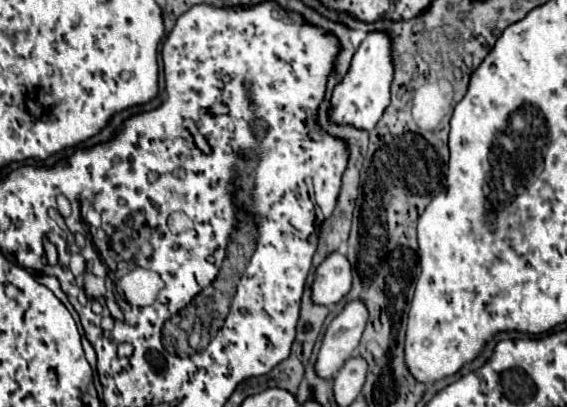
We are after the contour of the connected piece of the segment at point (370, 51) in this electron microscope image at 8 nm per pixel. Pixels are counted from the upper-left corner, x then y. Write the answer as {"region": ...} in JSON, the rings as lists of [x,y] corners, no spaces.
{"region":[[[371,31],[359,45],[357,53],[353,55],[349,73],[345,79],[335,87],[331,97],[331,119],[335,123],[351,123],[359,129],[371,131],[377,121],[381,119],[383,111],[389,105],[389,87],[393,81],[393,49],[391,37],[385,31]]]}

